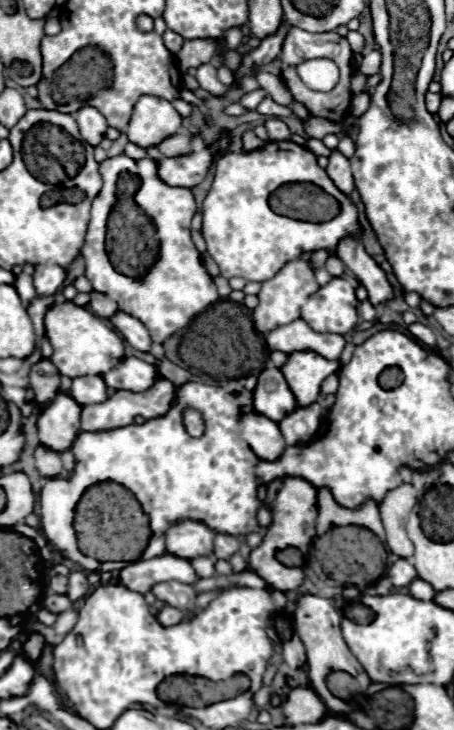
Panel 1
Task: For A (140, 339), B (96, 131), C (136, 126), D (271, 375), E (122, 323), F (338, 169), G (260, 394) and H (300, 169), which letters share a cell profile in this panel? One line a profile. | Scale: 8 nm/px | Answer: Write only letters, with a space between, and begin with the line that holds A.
A E
B
C
D G
F
H

